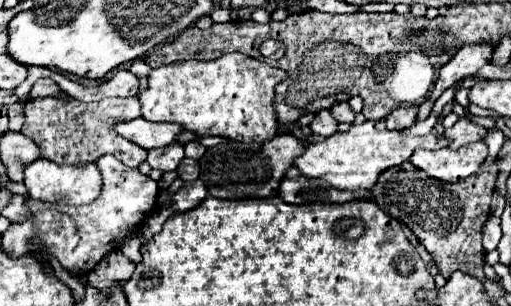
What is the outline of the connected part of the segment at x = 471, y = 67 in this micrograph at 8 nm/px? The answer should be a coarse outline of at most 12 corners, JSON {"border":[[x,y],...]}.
{"border":[[465,44],[441,66],[429,98],[419,104],[425,120],[453,82],[475,74],[491,60],[489,44]]}

